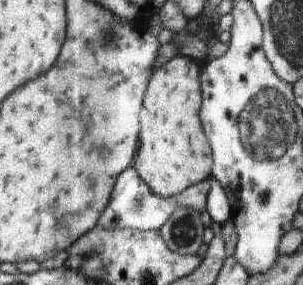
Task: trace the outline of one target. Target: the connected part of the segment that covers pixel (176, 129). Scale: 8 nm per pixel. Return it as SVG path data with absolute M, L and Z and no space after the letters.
M178 53L156 69L149 79L149 95L145 94L145 111L141 111L140 115L141 151L137 151L137 163L133 165L152 191L166 198L180 194L212 175L212 151L199 117L199 106L202 104L200 72L198 61Z

